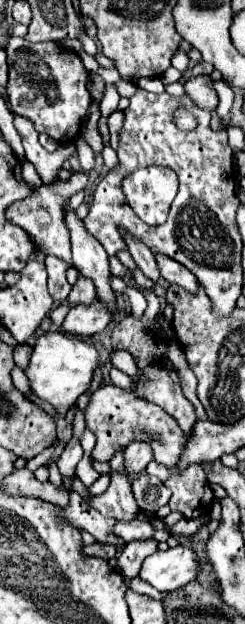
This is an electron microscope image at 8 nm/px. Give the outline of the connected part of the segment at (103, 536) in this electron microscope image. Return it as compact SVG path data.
M76 491L70 493L70 505L64 509L64 519L82 531L88 531L100 543L108 543L118 549L126 547L126 541L120 541L120 537L112 533L112 527L118 521L112 521L112 517L104 517L102 513L94 511Z

